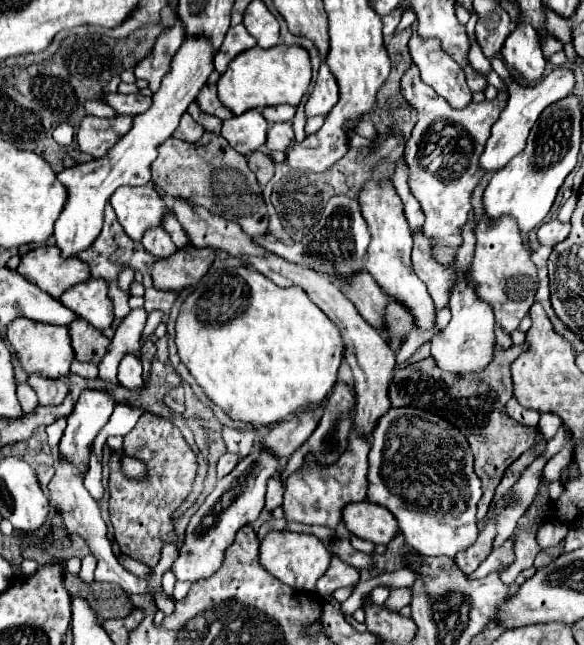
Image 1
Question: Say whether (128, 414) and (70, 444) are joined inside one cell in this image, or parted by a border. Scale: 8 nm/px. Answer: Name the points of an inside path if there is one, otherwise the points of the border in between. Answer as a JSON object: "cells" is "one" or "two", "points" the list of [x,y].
{"cells":"two","points":[[94,442],[95,437],[101,432],[101,429],[109,422],[109,419],[111,418],[111,415],[113,414],[116,405]]}

